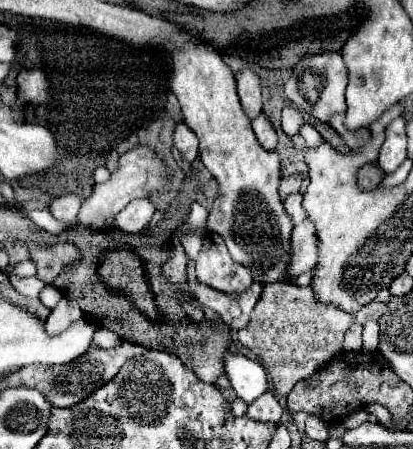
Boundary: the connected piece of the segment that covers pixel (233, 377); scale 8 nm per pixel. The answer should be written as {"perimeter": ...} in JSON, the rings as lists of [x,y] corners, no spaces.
{"perimeter":[[[226,351],[224,357],[224,375],[228,377],[232,389],[238,393],[240,399],[252,403],[268,389],[266,373],[260,363],[234,351]]]}

